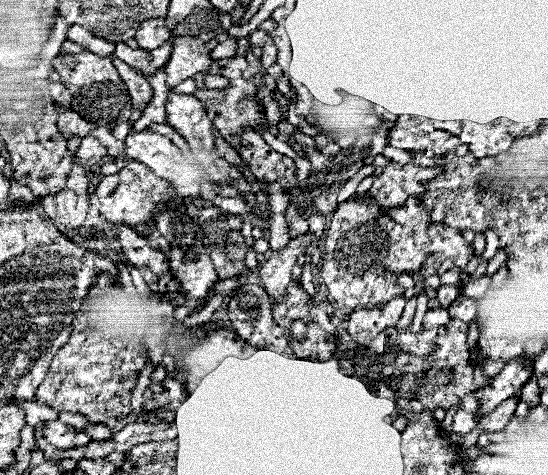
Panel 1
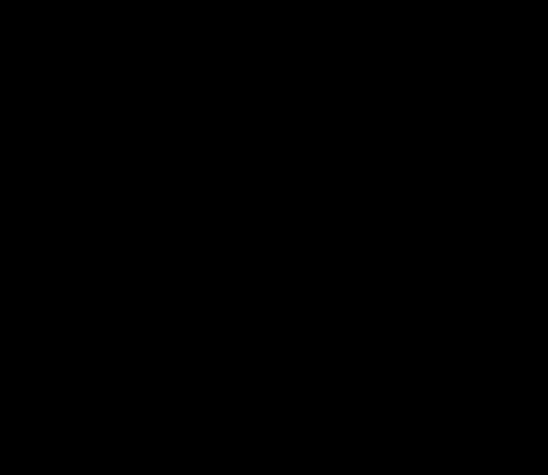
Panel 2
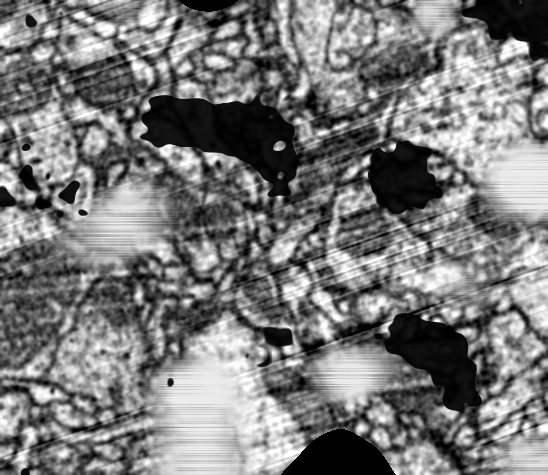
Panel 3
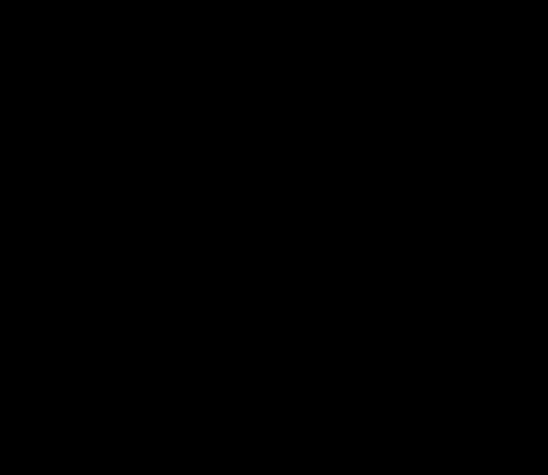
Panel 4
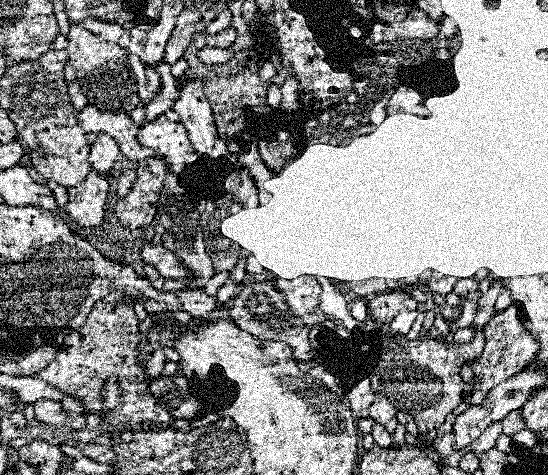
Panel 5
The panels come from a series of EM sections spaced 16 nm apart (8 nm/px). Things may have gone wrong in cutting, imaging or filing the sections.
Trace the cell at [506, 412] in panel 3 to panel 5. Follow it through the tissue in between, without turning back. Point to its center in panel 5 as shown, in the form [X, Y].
[510, 395]

